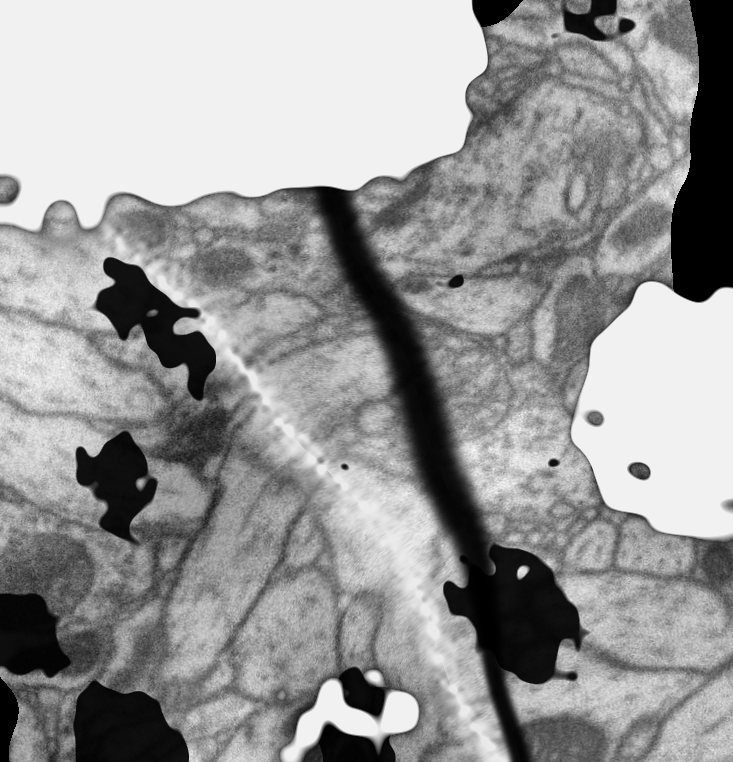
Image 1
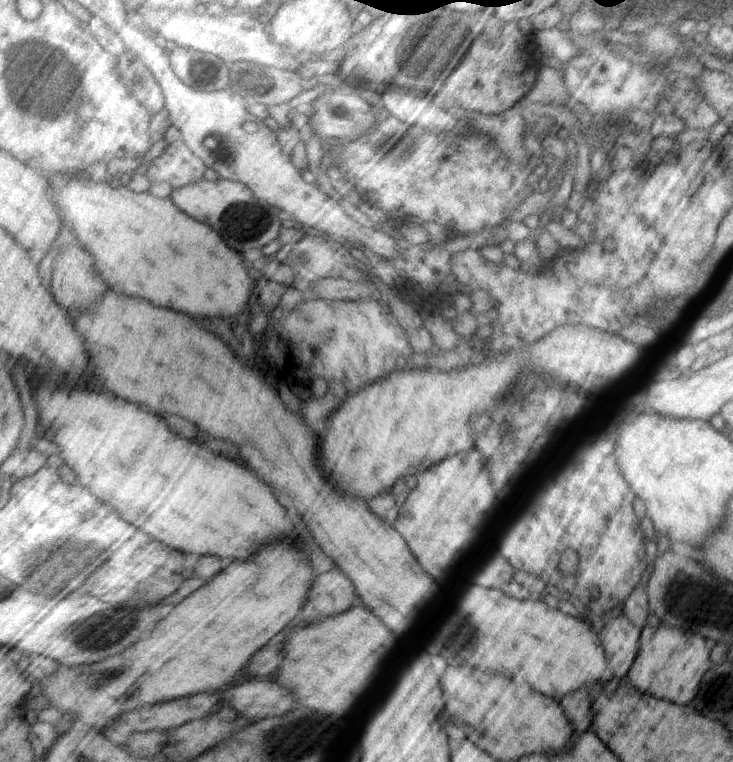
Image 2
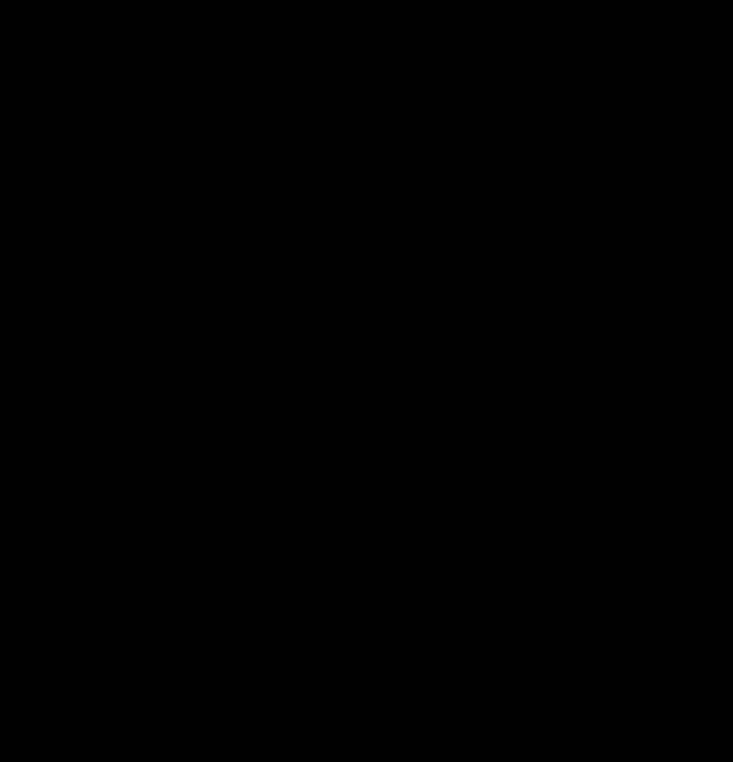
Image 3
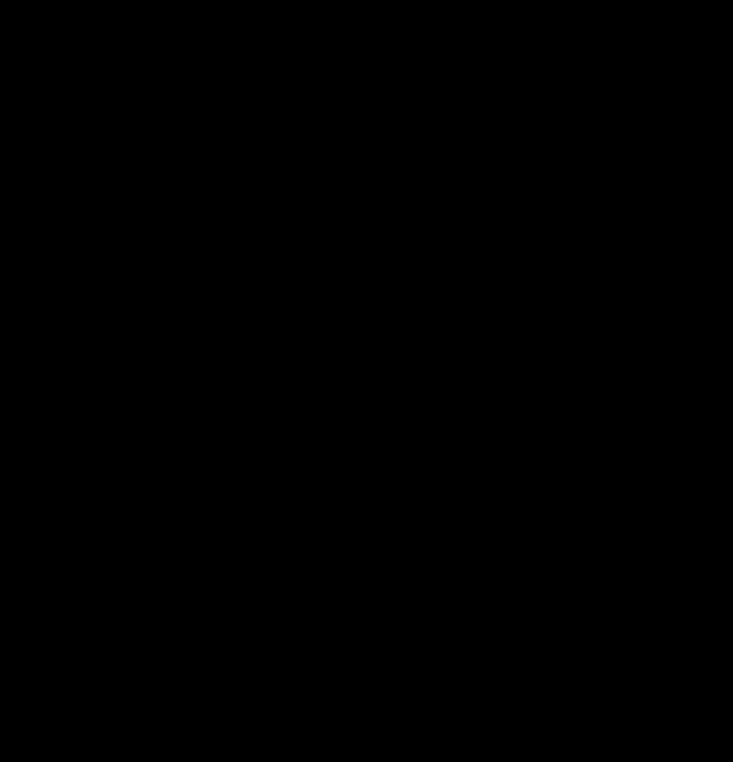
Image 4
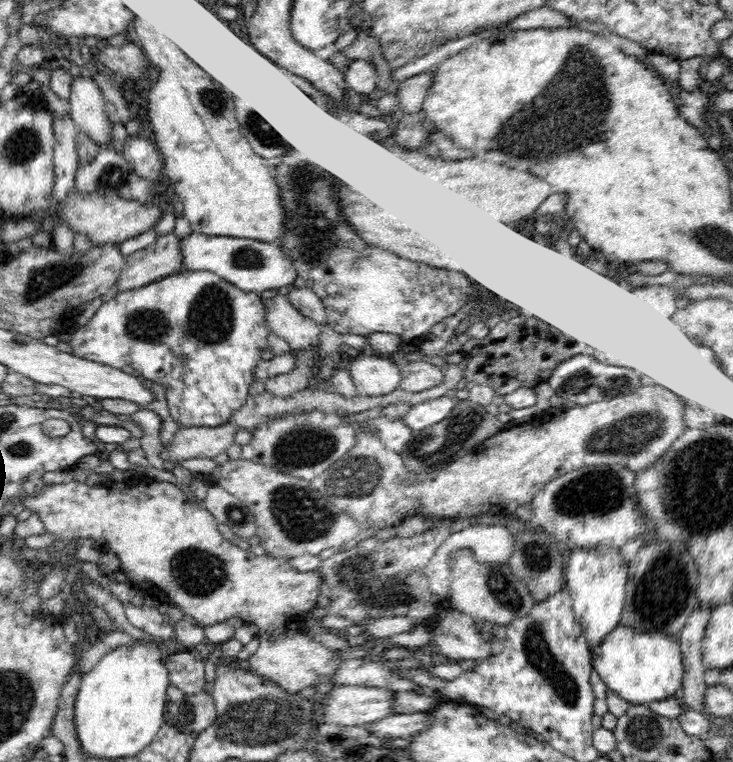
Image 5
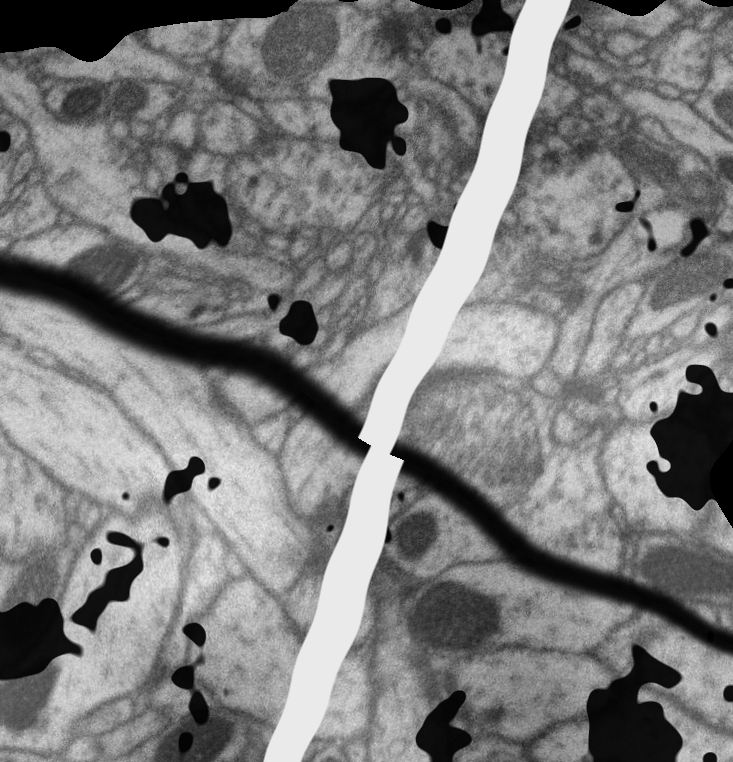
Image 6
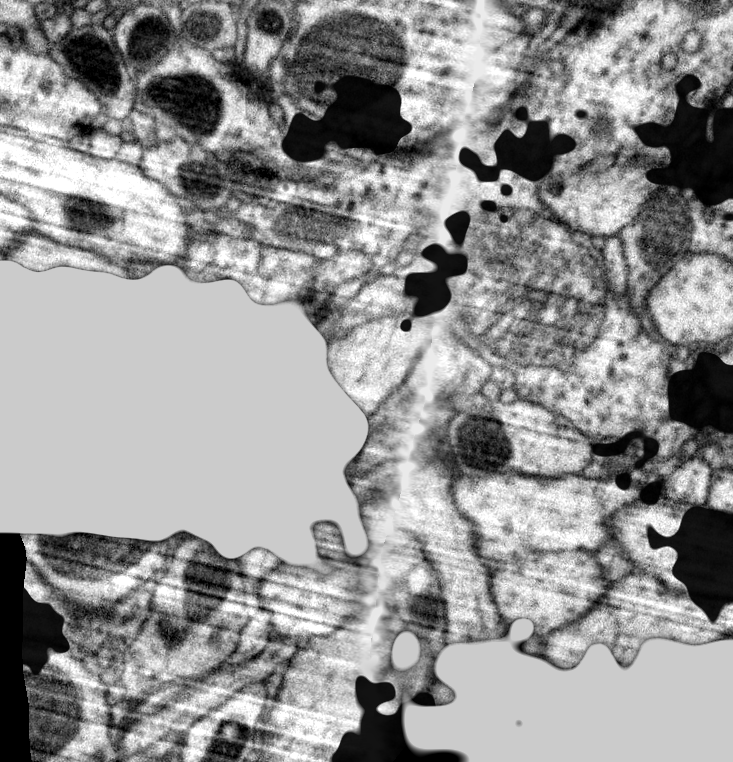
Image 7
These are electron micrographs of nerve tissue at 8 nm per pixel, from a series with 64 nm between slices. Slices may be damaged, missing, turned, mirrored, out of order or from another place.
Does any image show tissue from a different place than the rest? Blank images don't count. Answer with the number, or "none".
5

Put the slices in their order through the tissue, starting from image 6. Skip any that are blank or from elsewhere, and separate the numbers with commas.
6, 2, 1, 7

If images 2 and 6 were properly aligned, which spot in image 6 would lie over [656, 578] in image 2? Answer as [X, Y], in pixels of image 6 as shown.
[642, 565]

